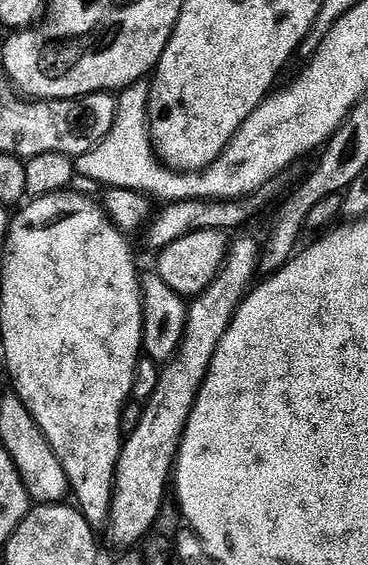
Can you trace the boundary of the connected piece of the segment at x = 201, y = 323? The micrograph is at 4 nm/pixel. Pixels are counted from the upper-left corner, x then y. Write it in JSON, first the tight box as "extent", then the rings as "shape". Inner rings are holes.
{"extent":[110,234,262,549],"shape":[[[237,234],[231,240],[228,255],[224,259],[224,268],[214,277],[214,281],[207,289],[201,291],[188,303],[188,320],[184,330],[184,340],[180,343],[180,348],[175,355],[163,364],[159,372],[160,379],[154,393],[147,402],[144,403],[142,421],[138,421],[138,429],[134,429],[132,435],[123,440],[120,449],[120,460],[116,466],[116,492],[112,497],[112,514],[110,516],[110,528],[112,535],[121,543],[124,549],[132,549],[139,539],[144,539],[148,535],[148,530],[156,523],[156,518],[160,515],[160,510],[164,507],[164,490],[169,490],[170,480],[174,475],[176,466],[176,456],[180,454],[180,442],[184,440],[184,431],[188,427],[188,422],[192,416],[192,410],[196,404],[198,393],[202,389],[204,379],[208,376],[208,370],[212,364],[214,353],[226,333],[226,329],[232,324],[232,318],[236,315],[236,310],[244,301],[244,296],[248,294],[253,286],[252,278],[256,275],[256,267],[262,263],[262,243],[259,243],[252,235]]]}

